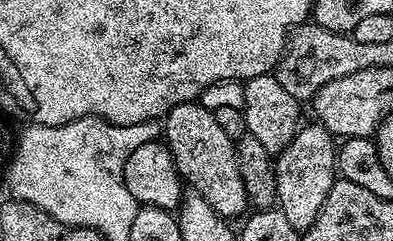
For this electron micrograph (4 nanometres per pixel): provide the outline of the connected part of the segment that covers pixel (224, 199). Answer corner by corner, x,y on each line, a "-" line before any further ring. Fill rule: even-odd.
199,101
178,104
162,119
162,138
183,181
196,190
221,218
239,219
249,209
246,184
242,182
242,172
236,159
235,141
222,132
213,111
200,105

